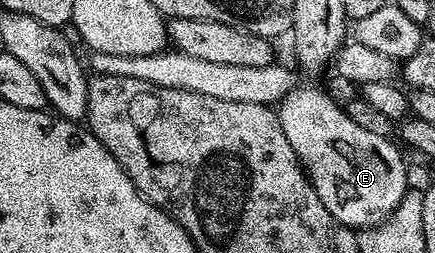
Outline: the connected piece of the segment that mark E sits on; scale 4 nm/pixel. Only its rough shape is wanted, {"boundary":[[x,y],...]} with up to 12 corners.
{"boundary":[[315,87],[278,104],[317,197],[352,229],[409,190],[403,155]]}

